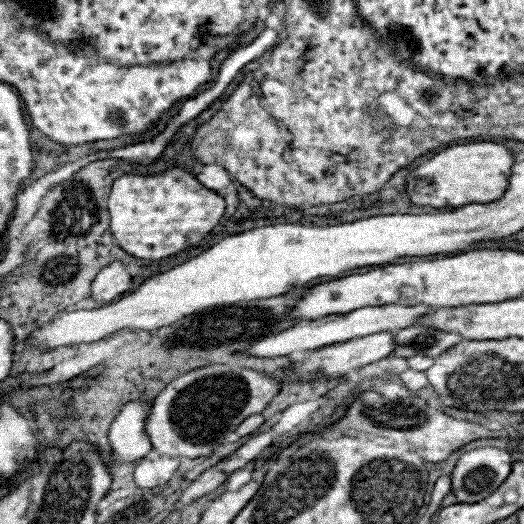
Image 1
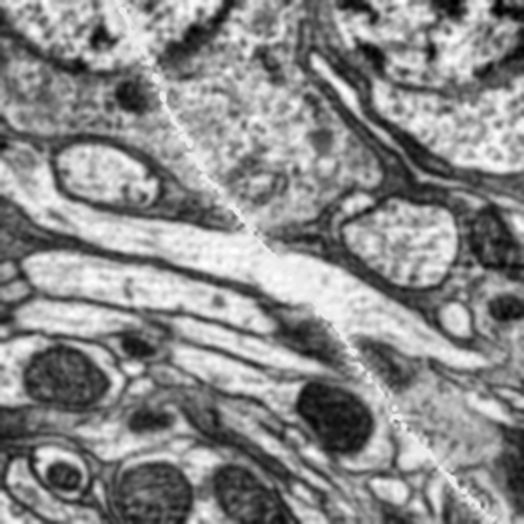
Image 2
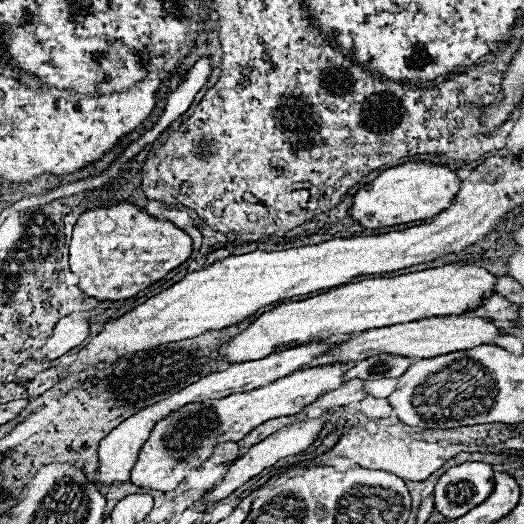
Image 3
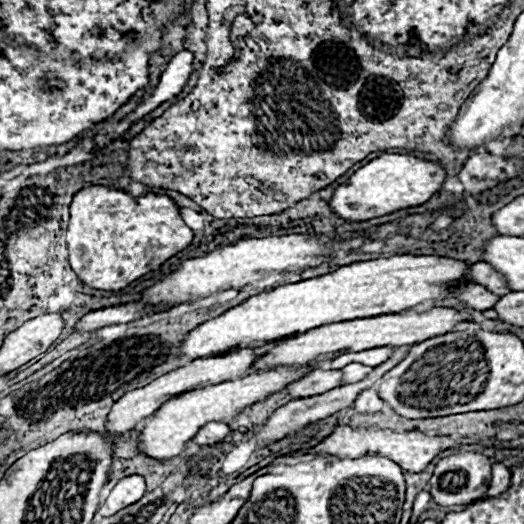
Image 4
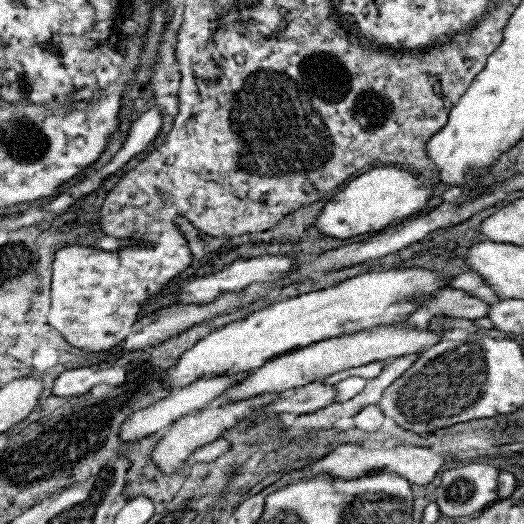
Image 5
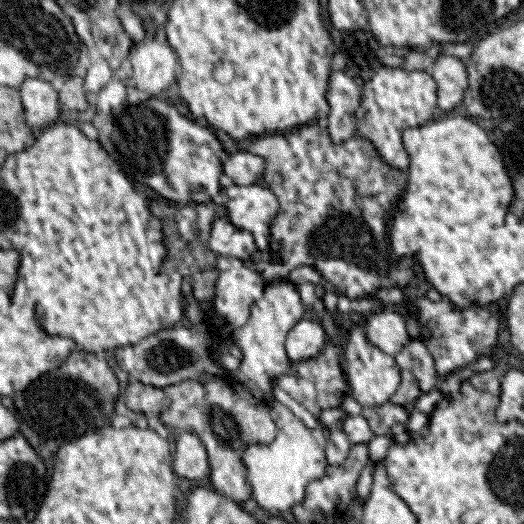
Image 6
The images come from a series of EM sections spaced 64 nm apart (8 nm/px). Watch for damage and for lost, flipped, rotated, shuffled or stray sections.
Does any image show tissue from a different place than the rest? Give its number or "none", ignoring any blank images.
6

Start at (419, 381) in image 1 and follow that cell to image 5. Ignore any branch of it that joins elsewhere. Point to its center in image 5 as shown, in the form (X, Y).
(371, 418)

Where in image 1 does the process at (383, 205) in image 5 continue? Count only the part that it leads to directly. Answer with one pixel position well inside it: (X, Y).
(475, 173)

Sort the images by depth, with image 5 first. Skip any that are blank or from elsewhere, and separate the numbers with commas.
5, 4, 3, 2, 1

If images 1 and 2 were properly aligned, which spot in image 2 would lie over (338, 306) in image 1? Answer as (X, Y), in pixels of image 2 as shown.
(213, 314)

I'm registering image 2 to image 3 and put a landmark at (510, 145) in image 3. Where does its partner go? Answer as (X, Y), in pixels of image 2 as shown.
(10, 128)

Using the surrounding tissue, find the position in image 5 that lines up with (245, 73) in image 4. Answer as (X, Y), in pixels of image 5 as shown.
(236, 91)

